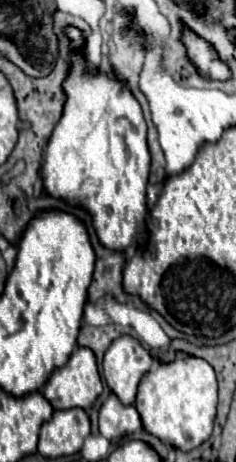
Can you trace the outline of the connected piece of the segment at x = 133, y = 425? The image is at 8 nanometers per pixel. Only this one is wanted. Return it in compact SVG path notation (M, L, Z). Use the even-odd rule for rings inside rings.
M110 395L108 401L102 405L98 423L100 423L100 435L106 437L108 441L118 441L124 435L130 435L142 427L136 407L120 405L116 395Z

